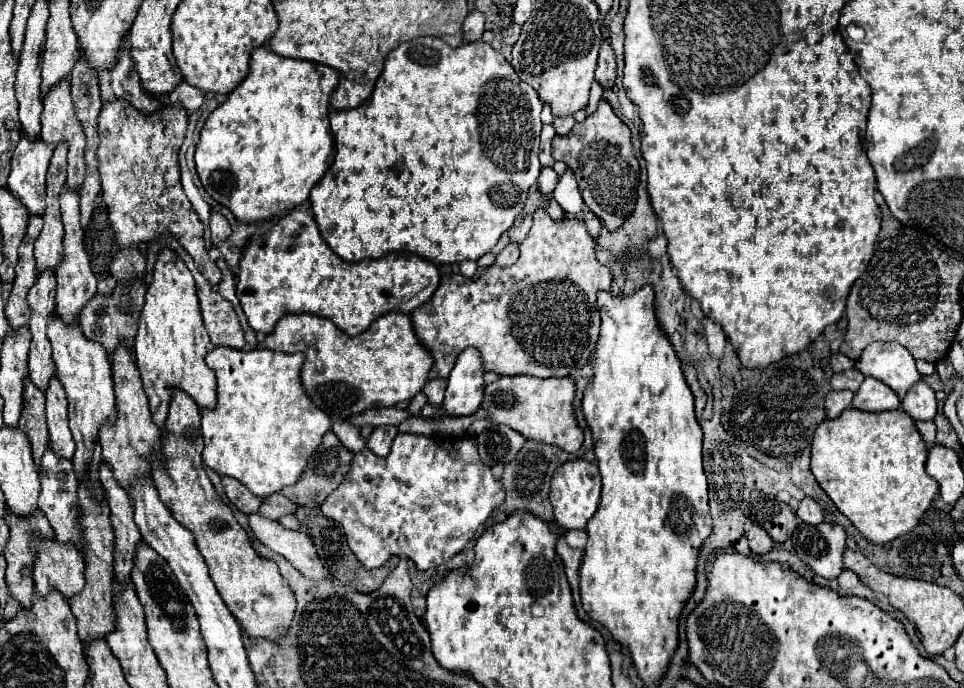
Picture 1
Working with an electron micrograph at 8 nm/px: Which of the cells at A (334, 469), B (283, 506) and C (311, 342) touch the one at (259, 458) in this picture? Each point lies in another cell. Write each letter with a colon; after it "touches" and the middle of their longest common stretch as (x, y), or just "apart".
A: touches (307, 463)
B: touches (272, 493)
C: touches (300, 377)

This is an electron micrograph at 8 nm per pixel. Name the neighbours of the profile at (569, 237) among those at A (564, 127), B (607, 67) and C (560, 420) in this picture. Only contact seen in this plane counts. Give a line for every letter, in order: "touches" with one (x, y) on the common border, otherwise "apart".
A: apart
B: apart
C: touches (534, 375)

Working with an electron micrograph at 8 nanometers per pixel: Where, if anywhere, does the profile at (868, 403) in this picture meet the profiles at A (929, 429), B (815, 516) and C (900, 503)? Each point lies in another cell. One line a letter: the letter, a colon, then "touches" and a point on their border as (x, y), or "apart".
A: apart
B: apart
C: touches (874, 411)

